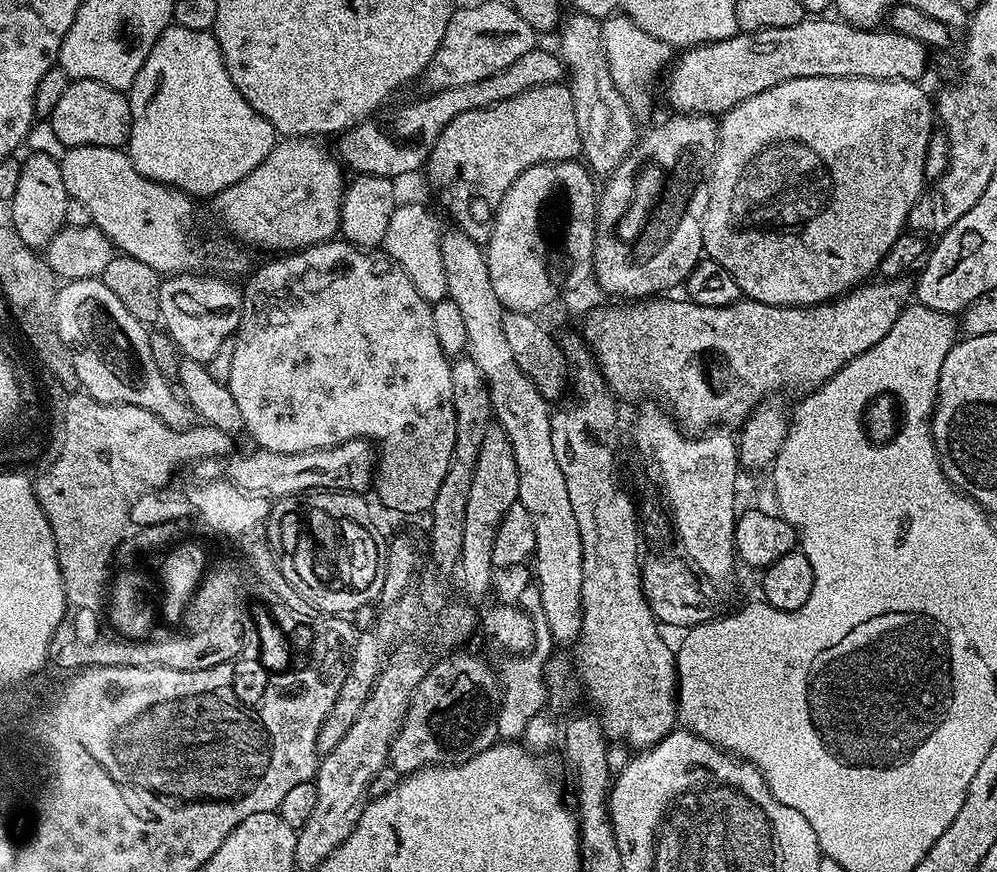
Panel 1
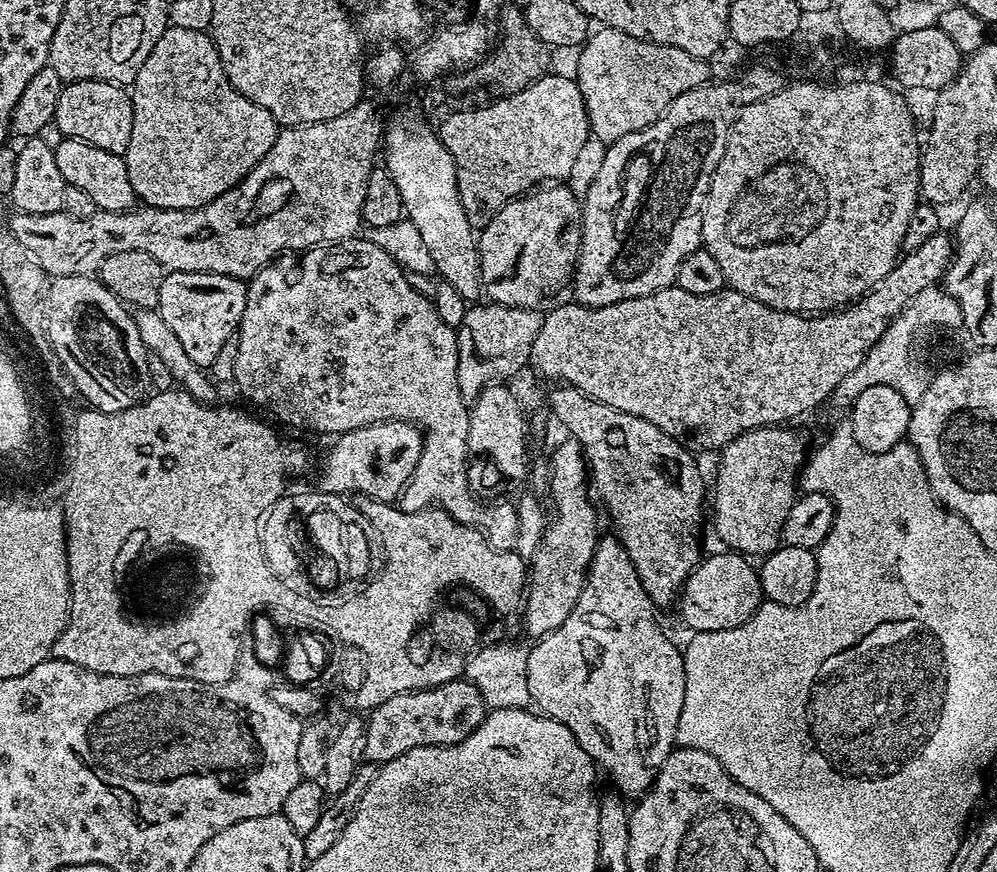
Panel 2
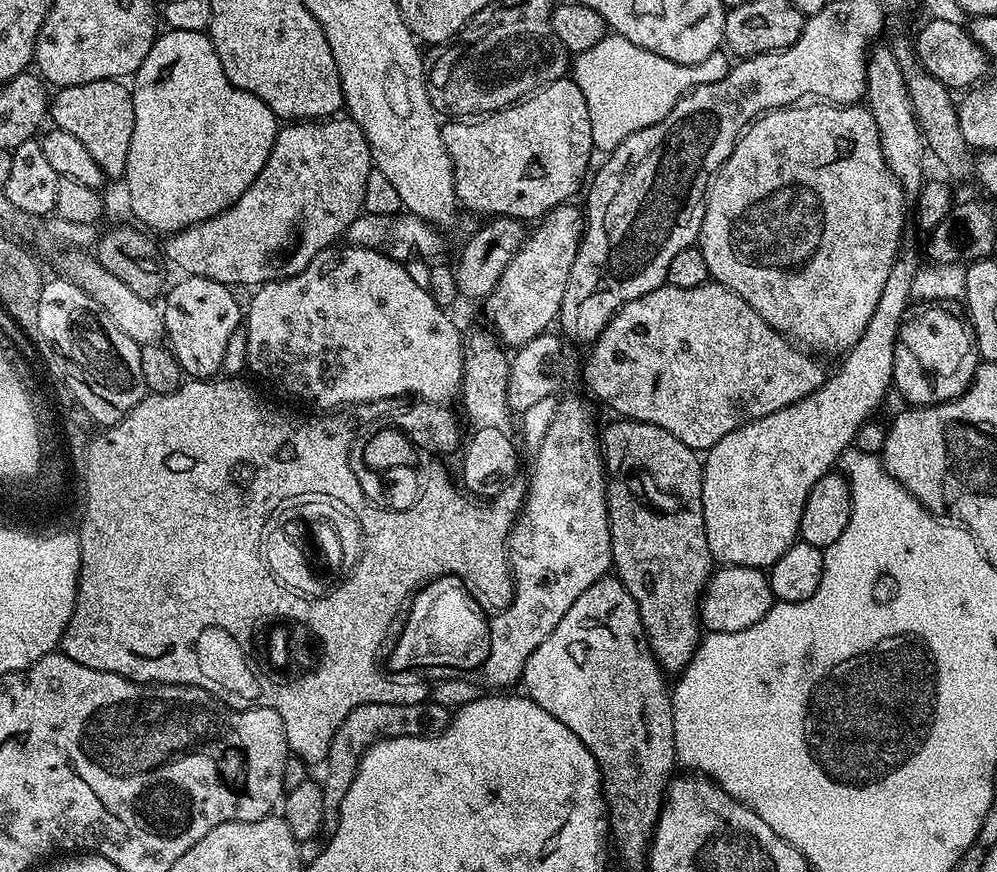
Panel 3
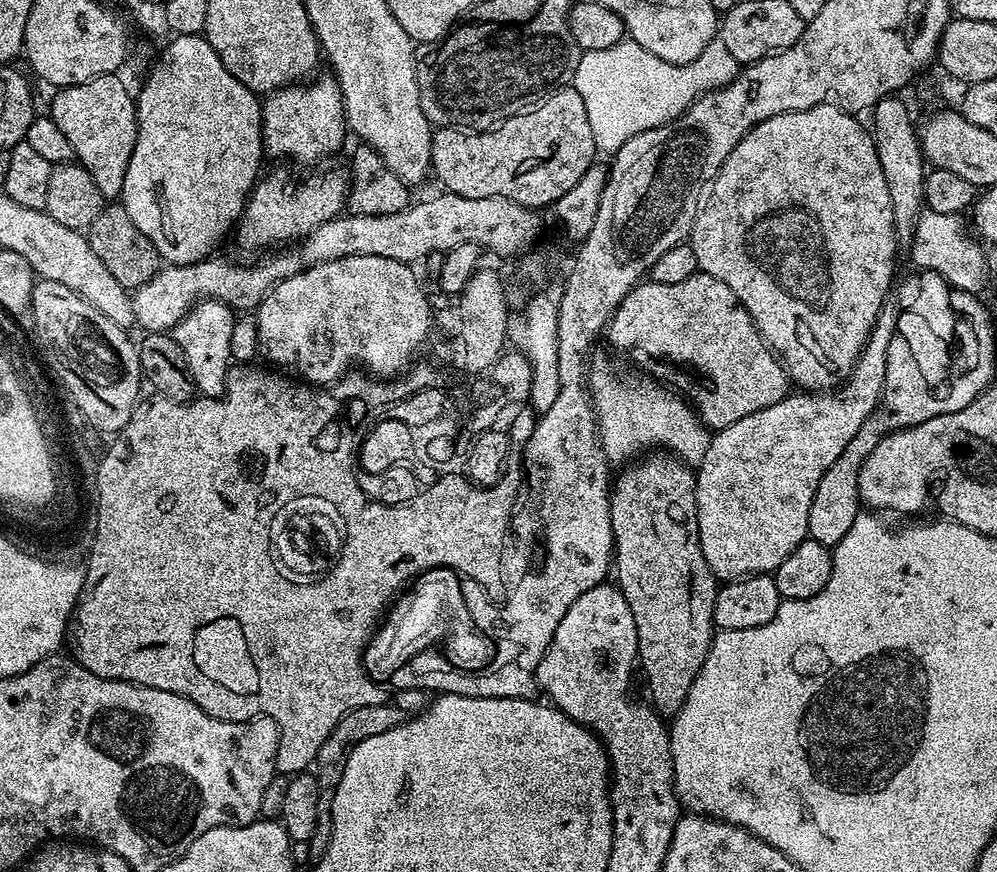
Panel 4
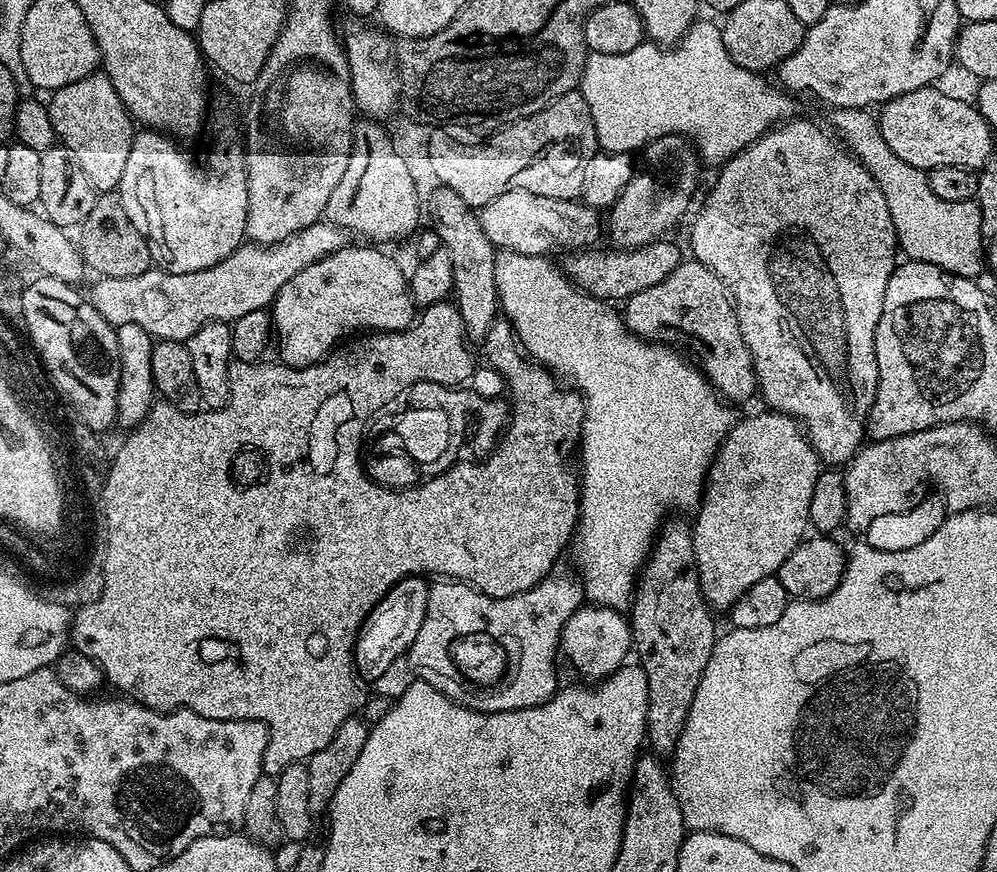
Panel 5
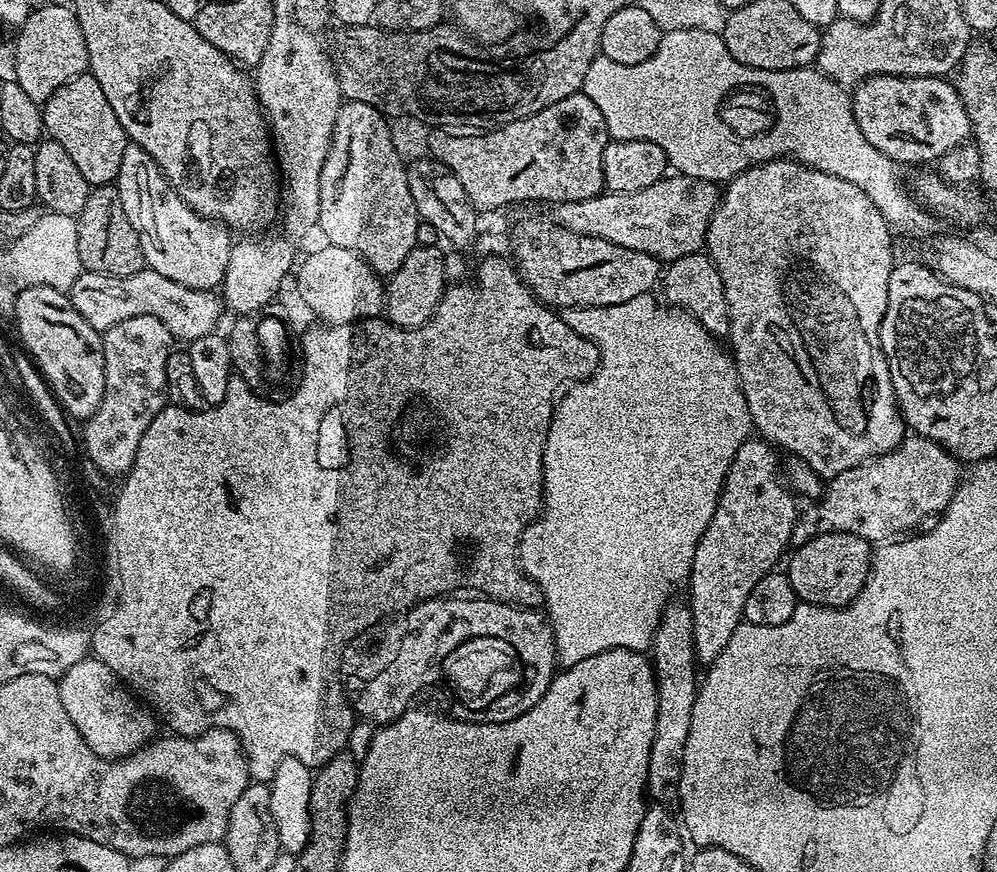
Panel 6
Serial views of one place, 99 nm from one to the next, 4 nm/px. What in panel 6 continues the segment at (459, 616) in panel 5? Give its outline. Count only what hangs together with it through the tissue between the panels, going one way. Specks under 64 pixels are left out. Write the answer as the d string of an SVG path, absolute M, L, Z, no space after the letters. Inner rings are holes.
M464 594L436 596L434 601L436 604L460 604L460 608L448 608L448 612L460 612L460 620L468 616L468 628L464 628L464 632L475 632L477 636L497 636L513 646L523 668L523 680L513 689L516 696L524 696L528 688L536 688L536 692L546 694L553 676L558 671L558 661L552 624L543 611L517 608L515 604L504 604L501 600L469 598Z

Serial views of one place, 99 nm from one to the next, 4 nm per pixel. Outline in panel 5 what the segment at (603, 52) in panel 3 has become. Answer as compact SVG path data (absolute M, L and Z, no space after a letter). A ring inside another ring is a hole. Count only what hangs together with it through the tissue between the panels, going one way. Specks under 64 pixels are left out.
M700 18L688 27L688 32L678 43L671 46L645 42L626 54L591 53L584 63L584 77L578 88L590 106L596 143L603 151L632 154L635 148L643 149L652 140L663 136L682 136L692 141L705 165L722 166L747 144L753 144L764 133L797 115L797 101L783 87L767 84L764 79L763 75L738 66L734 58L730 58L717 21L715 24Z

